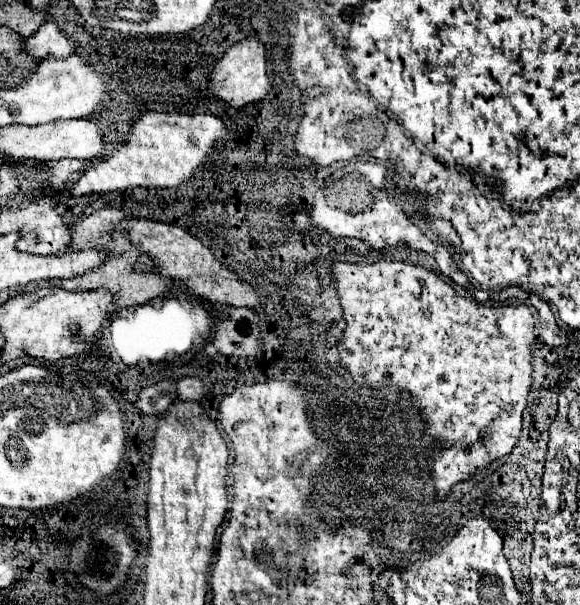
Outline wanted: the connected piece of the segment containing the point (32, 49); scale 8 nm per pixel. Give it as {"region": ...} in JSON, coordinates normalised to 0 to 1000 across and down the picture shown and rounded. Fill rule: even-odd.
{"region":[[[78,36],[60,56],[40,66],[36,83],[57,96],[112,96],[126,83],[126,69],[95,43],[95,36]]]}

